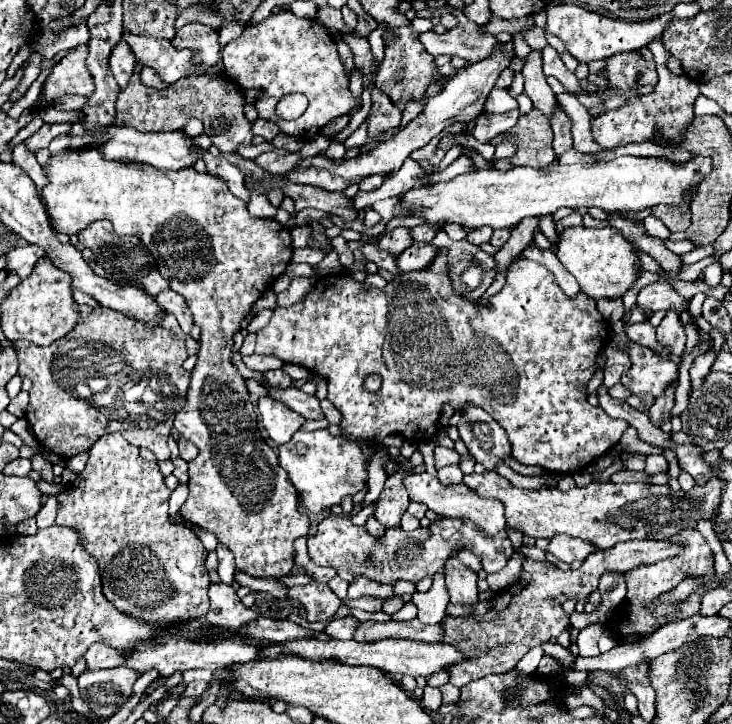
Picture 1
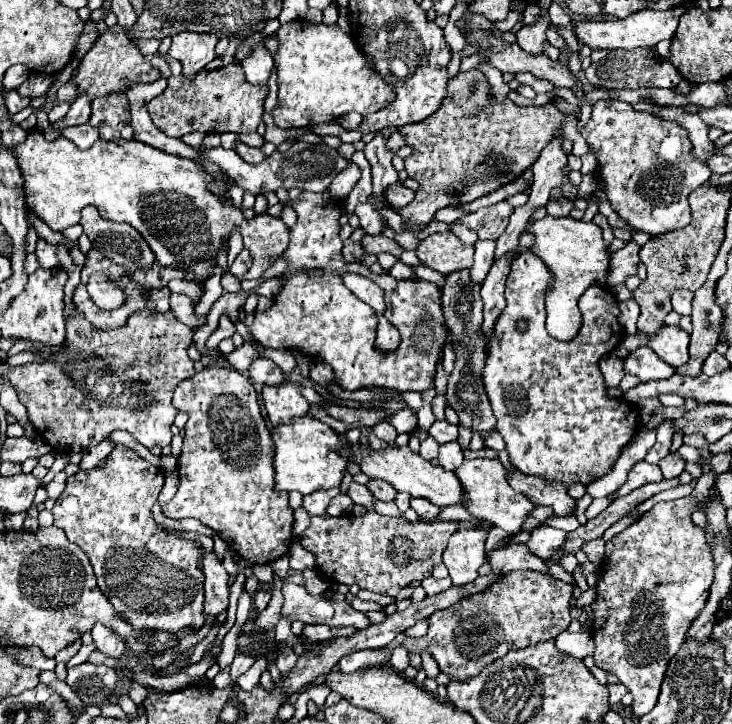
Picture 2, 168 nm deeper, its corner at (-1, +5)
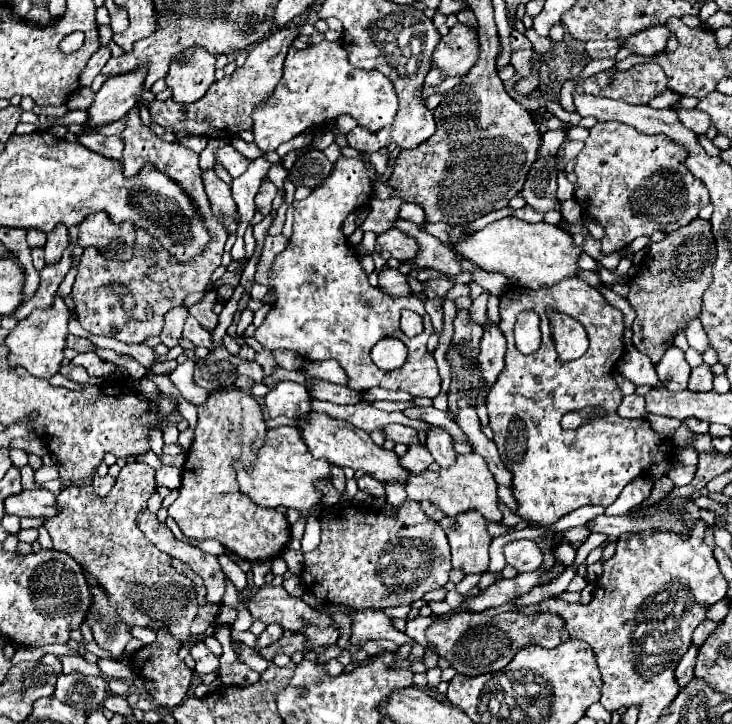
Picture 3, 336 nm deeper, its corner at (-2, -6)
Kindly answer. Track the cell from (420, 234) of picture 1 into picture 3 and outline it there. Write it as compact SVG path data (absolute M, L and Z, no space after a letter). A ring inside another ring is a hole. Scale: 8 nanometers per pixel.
M522 207L522 209L516 209L514 211L514 217L524 219L524 221L542 221L544 219L544 213L534 211L532 207Z

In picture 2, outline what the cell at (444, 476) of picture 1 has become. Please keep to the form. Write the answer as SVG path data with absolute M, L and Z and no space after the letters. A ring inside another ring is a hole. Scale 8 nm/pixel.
M449 442L449 444L443 444L439 448L437 460L439 460L439 466L455 472L455 468L459 468L459 464L463 464L465 456L463 456L463 452L461 452L461 448L459 448L457 442Z

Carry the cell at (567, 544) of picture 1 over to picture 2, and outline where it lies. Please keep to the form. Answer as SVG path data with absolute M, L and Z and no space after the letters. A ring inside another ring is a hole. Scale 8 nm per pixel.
M543 524L531 532L527 546L535 556L551 558L555 552L559 552L565 546L565 542L567 542L567 534L563 530Z

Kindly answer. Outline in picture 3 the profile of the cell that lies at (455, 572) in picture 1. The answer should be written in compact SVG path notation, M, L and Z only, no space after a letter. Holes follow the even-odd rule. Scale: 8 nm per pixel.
M476 511L464 515L444 517L440 527L446 531L452 547L452 565L466 573L488 571L488 547L492 537L488 533L488 521Z

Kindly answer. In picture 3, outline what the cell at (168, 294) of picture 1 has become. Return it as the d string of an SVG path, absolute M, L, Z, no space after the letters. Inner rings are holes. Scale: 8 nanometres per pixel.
M190 315L188 319L186 319L186 325L184 325L184 331L182 331L182 335L186 337L186 339L190 339L196 347L200 345L200 347L210 347L210 343L212 343L212 337L210 337L210 333Z

